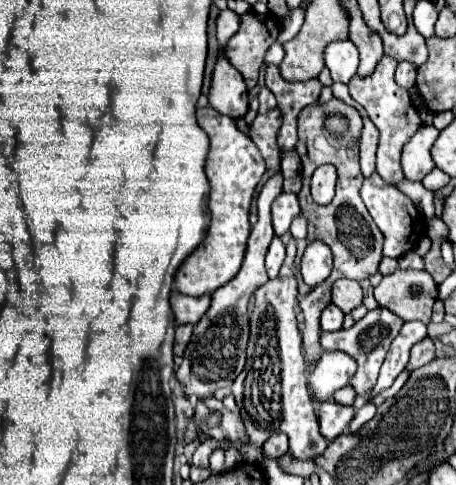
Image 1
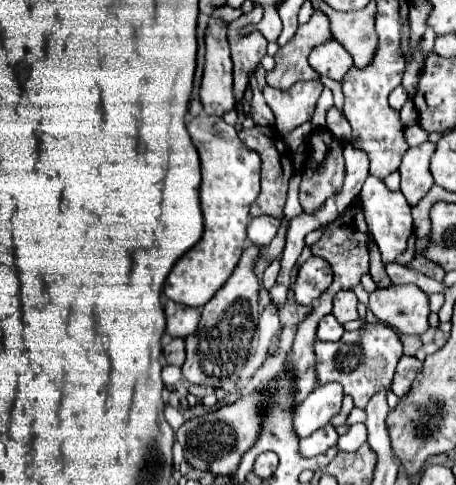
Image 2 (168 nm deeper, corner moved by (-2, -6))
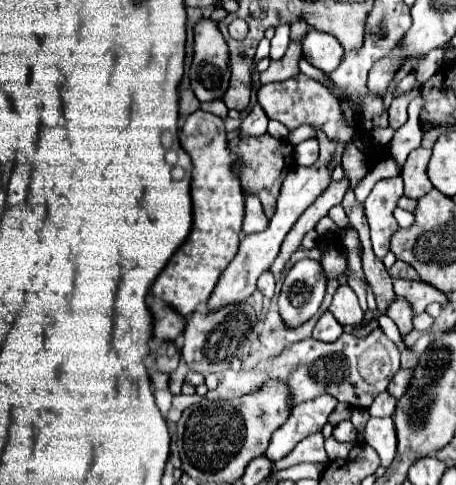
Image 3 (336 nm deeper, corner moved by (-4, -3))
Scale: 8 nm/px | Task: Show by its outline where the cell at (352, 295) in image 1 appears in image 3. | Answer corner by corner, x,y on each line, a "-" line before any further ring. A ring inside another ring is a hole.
340,285
334,293
334,299
330,303
330,313
336,317
340,325
356,325
362,321
364,311
358,305
356,293
352,291
350,285

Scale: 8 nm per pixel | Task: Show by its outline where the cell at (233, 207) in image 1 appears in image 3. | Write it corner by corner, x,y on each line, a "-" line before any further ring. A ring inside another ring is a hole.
202,109
190,113
180,131
180,145
192,159
192,231
182,247
170,257
162,273
156,277
150,293
166,301
174,311
186,317
208,301
218,277
238,251
244,219
244,193
240,181
236,179
236,173
232,171
236,157
232,157
228,151
224,121
220,117

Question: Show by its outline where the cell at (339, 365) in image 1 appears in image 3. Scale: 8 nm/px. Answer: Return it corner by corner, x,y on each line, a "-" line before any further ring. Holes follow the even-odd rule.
322,395
308,403
296,405
290,417
286,419
286,423
278,427
270,437
268,449
264,453
266,459
278,461
286,457
300,439
312,433
320,433
322,427
328,423
328,415
334,411
334,407
336,407
336,399
332,399
330,395

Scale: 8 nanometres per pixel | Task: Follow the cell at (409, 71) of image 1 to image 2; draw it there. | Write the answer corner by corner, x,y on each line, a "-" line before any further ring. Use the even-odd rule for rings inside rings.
402,84
396,86
396,88
390,92
390,106
392,106
394,110
400,110
406,100
408,100
408,90
406,90

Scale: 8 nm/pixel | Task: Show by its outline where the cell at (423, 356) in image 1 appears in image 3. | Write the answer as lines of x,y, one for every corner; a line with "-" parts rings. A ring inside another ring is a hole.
400,369
400,371
392,377
392,381
390,381
390,385
388,385
386,391
388,391
392,397
398,399
400,395
404,395
410,377
412,377
412,371
410,371
410,369

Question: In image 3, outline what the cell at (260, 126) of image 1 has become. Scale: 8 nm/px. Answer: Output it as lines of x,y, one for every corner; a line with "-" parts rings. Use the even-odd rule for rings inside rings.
264,133
260,137
232,139
228,143
228,149
234,155
238,155
238,161
234,163
232,169
240,179
242,191
256,195
262,201
266,217
272,217
276,211
276,195
280,193
280,183
284,181
284,175
288,175
294,169
294,147
288,141
280,141

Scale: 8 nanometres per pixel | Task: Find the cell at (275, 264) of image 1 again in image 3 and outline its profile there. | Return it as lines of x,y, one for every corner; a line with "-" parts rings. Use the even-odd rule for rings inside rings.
266,271
260,279
258,279
258,291
264,297
274,297
274,277
270,271

